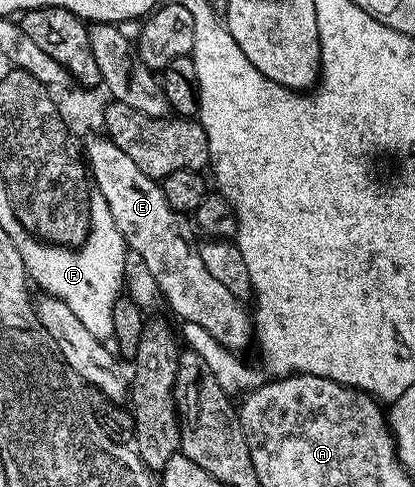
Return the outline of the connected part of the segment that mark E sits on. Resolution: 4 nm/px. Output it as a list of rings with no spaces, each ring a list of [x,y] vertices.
[[[106,136],[92,137],[92,142],[85,146],[85,161],[93,179],[94,189],[109,204],[109,212],[113,212],[113,220],[117,220],[117,228],[121,228],[121,236],[127,241],[128,250],[136,250],[146,261],[146,266],[153,272],[153,277],[159,285],[162,301],[179,318],[184,318],[184,323],[195,327],[196,331],[213,336],[217,344],[221,344],[227,350],[243,352],[247,345],[253,342],[253,318],[240,299],[229,292],[207,271],[204,262],[199,255],[199,247],[193,241],[191,234],[187,231],[188,219],[169,208],[169,200],[165,200],[165,192],[162,185],[156,179],[145,176],[137,164],[133,164],[130,156],[125,156],[117,144],[113,144]]]

